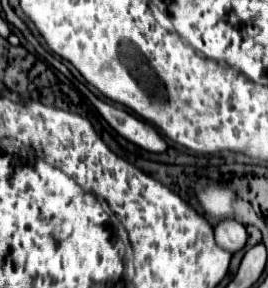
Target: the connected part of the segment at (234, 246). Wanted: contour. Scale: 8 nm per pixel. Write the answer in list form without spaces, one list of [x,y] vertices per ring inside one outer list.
[[[235,219],[219,221],[219,223],[215,225],[215,239],[217,239],[217,243],[219,243],[223,249],[235,253],[235,251],[243,249],[243,245],[245,245],[245,241],[247,241],[245,225],[239,223],[239,221],[235,221]]]

